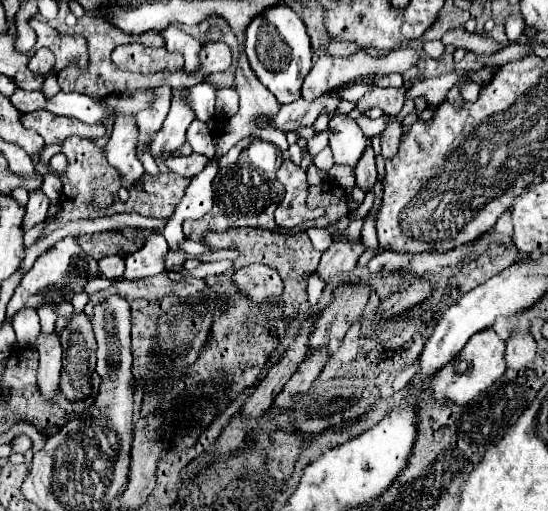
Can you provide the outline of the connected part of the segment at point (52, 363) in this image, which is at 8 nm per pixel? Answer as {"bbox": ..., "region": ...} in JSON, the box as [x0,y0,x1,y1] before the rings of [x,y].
{"bbox":[35,331,61,401],"region":[[[53,331],[51,335],[39,335],[35,349],[39,351],[39,387],[47,401],[59,395],[59,373],[61,373],[61,341]]]}

